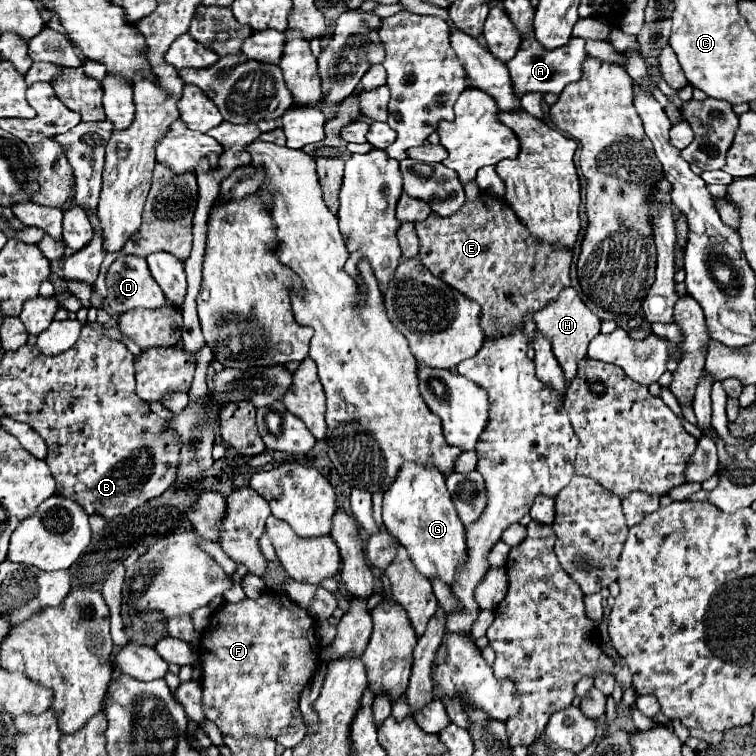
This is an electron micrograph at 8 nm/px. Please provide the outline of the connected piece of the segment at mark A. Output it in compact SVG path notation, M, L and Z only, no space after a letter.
M530 34L522 42L520 50L516 52L516 56L506 66L510 70L510 78L514 82L516 96L522 96L524 92L540 92L540 94L552 92L552 94L560 94L566 84L580 80L580 76L582 76L582 62L586 58L588 56L584 52L584 42L580 38L572 38L566 46L562 46L562 50L546 50L542 44L538 44L534 34Z

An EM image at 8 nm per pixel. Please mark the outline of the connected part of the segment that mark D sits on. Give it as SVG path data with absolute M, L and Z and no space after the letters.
M120 254L106 272L106 306L124 314L132 308L160 308L166 304L164 292L150 276L144 258Z

